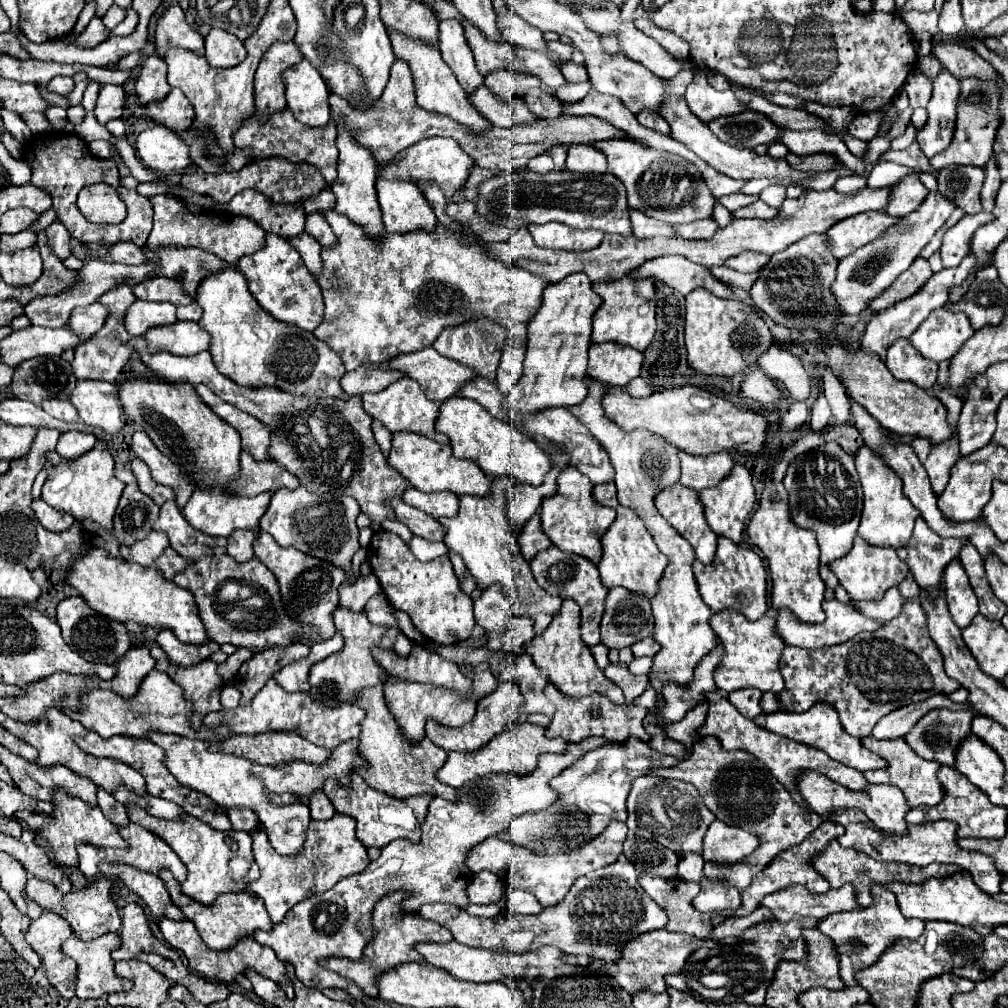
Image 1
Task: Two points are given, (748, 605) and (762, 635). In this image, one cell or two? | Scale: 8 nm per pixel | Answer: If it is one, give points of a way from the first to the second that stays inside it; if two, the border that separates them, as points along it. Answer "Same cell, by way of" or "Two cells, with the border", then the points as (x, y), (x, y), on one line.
Two cells, with the border (713, 613), (729, 609), (741, 612), (741, 615), (744, 615), (745, 619), (751, 621), (759, 620), (762, 616), (765, 616), (769, 613)

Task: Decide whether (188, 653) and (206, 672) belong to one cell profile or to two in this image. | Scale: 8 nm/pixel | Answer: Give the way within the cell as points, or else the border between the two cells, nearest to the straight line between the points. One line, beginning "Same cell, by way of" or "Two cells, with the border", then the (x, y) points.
Two cells, with the border (157, 643), (164, 650), (165, 655), (178, 666), (193, 666), (204, 660), (211, 659)

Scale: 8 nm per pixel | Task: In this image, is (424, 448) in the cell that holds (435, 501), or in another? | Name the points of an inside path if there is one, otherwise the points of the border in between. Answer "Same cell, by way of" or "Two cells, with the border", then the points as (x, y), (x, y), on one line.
Two cells, with the border (410, 486), (417, 488), (422, 492), (429, 493), (443, 491), (453, 492), (454, 494), (457, 494), (459, 497)

